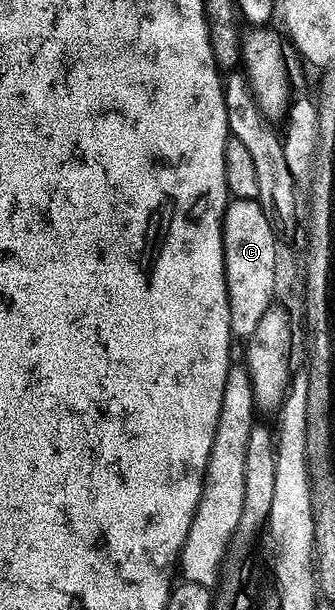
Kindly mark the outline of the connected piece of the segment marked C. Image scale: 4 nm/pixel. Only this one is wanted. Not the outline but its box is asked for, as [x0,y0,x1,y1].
[221,198,277,340]

